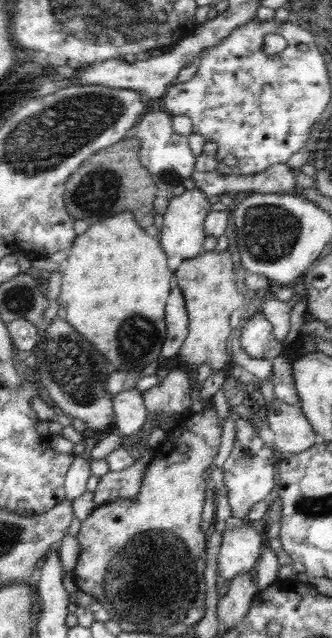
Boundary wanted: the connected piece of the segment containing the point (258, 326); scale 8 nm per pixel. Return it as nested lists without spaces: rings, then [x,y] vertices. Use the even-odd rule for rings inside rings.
[[[263,313],[253,314],[253,318],[242,323],[237,339],[251,358],[271,360],[284,351],[283,343],[277,341],[273,335],[271,323]]]

